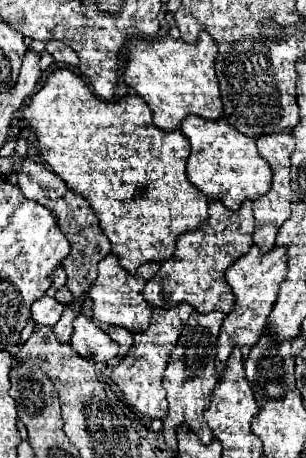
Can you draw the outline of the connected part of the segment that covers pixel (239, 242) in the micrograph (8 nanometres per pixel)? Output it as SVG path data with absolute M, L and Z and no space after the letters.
M210 200L208 220L202 228L182 232L176 240L176 250L170 260L162 262L160 270L150 278L142 290L142 296L150 306L172 308L180 302L188 302L196 312L212 312L222 310L228 314L234 308L234 294L224 280L224 272L232 266L240 256L244 256L252 242L254 232L254 216L252 216L252 200L244 200L240 210L228 210L220 200Z

